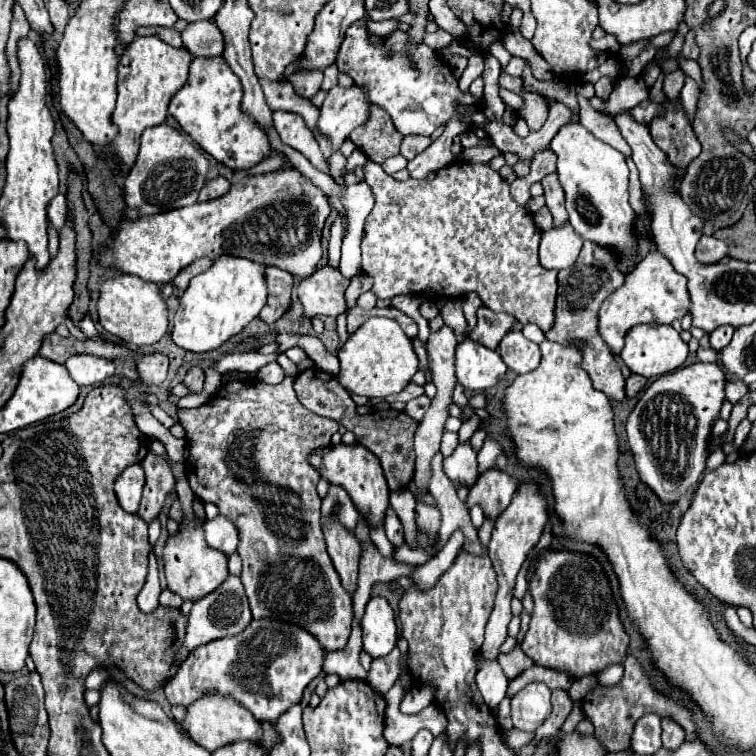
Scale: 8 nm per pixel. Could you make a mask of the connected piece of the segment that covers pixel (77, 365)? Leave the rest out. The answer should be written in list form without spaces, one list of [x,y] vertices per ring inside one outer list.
[[[74,354],[66,360],[64,364],[70,372],[70,376],[76,380],[76,384],[96,384],[106,380],[108,376],[114,374],[114,362],[92,356],[92,354]]]

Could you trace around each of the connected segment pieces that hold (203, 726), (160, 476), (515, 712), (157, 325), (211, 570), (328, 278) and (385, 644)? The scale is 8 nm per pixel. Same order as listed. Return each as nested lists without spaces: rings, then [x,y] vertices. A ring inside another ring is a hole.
[[[206,696],[196,700],[194,704],[188,706],[188,716],[180,724],[208,752],[214,752],[216,748],[226,746],[230,742],[238,742],[238,740],[258,742],[262,738],[262,724],[246,708],[242,708],[242,704],[224,696]]]
[[[148,454],[142,460],[142,466],[146,470],[146,486],[144,486],[144,496],[138,508],[138,514],[150,522],[152,518],[156,518],[160,514],[160,508],[164,504],[164,500],[174,494],[176,488],[176,480],[170,472],[170,468],[158,460],[158,456]]]
[[[532,682],[524,686],[512,698],[512,722],[514,728],[534,732],[552,712],[550,688],[542,682]]]
[[[124,274],[102,284],[98,298],[98,320],[106,332],[118,336],[120,340],[134,346],[146,346],[158,342],[166,334],[168,306],[156,284],[146,284],[134,274]]]
[[[180,526],[180,532],[176,536],[170,536],[164,548],[164,572],[166,572],[166,582],[168,588],[176,594],[180,594],[184,600],[198,600],[212,590],[216,590],[228,576],[228,556],[220,550],[210,548],[204,542],[204,532],[202,528],[186,528]]]
[[[330,264],[320,266],[312,276],[298,284],[298,298],[304,306],[304,316],[312,318],[320,314],[336,318],[342,314],[346,310],[348,284],[350,280],[342,276],[338,268],[332,268]]]
[[[370,598],[366,604],[366,612],[362,616],[362,628],[364,628],[364,650],[372,658],[386,656],[394,644],[396,644],[396,622],[394,622],[394,610],[390,608],[386,598]]]

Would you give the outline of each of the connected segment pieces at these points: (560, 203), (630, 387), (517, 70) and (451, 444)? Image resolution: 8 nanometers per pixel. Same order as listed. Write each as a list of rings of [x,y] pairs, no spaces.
[[[548,174],[542,178],[542,186],[544,186],[544,198],[546,198],[546,206],[550,208],[552,216],[554,216],[554,226],[564,224],[568,220],[566,208],[564,208],[564,190],[558,182],[556,174]]]
[[[632,374],[632,376],[626,380],[626,396],[628,396],[628,398],[634,398],[642,388],[646,388],[646,384],[648,384],[648,378],[638,376],[638,374]]]
[[[512,57],[505,68],[505,72],[513,77],[521,77],[525,68],[525,61],[518,57]]]
[[[446,432],[444,436],[442,436],[442,446],[440,446],[440,452],[444,454],[444,456],[450,456],[452,452],[454,452],[454,448],[458,446],[458,436],[454,434],[454,432]]]

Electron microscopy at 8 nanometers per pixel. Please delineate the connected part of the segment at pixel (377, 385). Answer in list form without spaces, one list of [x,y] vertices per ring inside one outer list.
[[[390,318],[366,320],[338,350],[338,360],[340,386],[344,386],[350,394],[360,394],[368,398],[386,398],[402,392],[418,370],[418,358],[414,354],[412,340],[404,334],[398,322]]]

